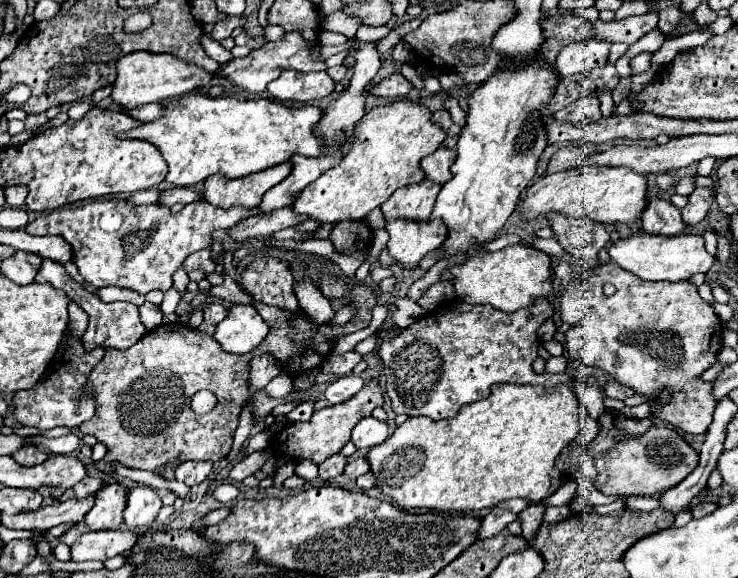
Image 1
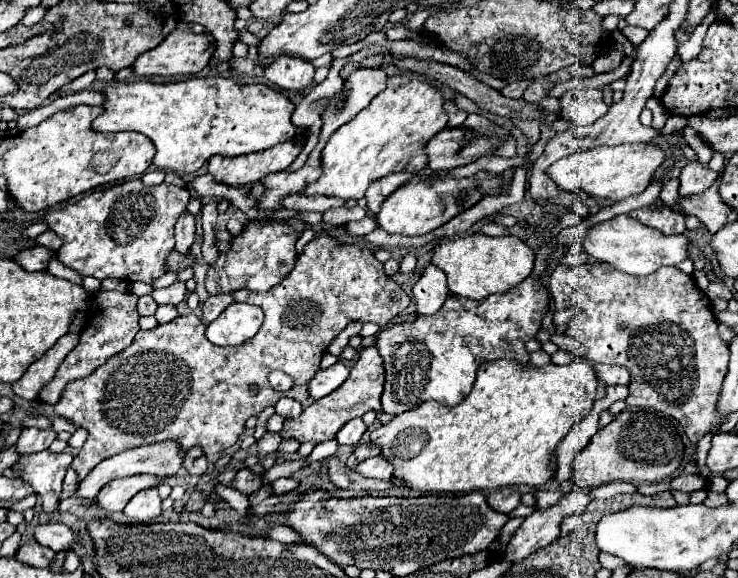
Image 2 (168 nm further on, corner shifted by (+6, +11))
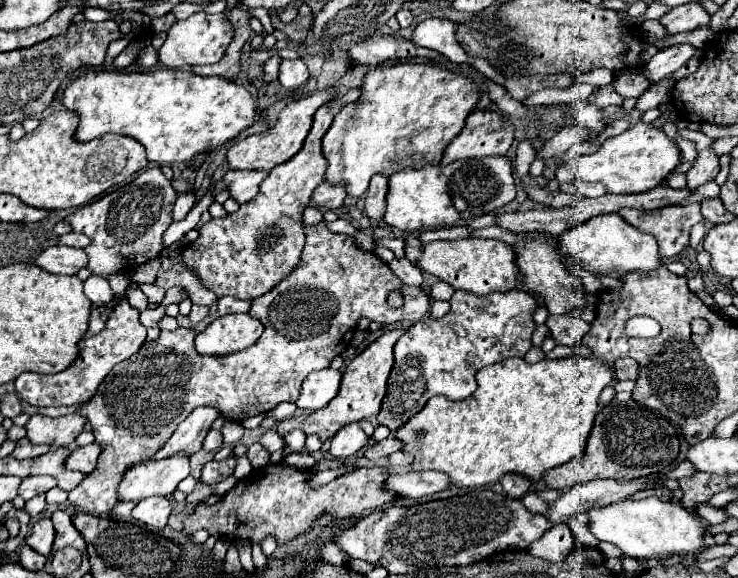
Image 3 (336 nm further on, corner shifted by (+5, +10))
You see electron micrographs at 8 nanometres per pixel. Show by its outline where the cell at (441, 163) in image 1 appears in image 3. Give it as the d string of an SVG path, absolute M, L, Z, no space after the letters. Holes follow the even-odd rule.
M472 111L462 131L444 149L440 165L460 159L482 159L506 155L514 141L514 125L496 111Z

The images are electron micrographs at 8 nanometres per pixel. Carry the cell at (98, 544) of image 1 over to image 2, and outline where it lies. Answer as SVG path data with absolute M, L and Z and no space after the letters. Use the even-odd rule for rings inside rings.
M47 522L47 524L39 524L35 528L35 540L45 546L45 548L51 548L53 552L59 552L59 550L67 550L67 548L73 548L77 542L77 536L71 532L69 526L65 524L59 524L59 522Z

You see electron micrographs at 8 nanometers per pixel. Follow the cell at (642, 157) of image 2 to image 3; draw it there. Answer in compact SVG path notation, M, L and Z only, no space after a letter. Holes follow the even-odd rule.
M638 121L628 131L606 139L604 145L592 153L566 161L566 171L574 179L586 183L602 183L608 193L628 195L628 193L644 193L660 185L660 181L676 169L680 163L680 151L676 143L672 143L662 129L652 129L648 123Z

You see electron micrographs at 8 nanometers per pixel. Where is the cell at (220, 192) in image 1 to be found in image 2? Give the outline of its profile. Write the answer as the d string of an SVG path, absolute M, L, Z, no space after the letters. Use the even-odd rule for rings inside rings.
M289 140L285 144L277 144L277 148L267 148L265 152L255 152L249 156L213 156L209 160L209 172L215 176L217 182L229 186L255 184L271 172L287 170L299 156L299 152L301 144L293 144L293 140Z

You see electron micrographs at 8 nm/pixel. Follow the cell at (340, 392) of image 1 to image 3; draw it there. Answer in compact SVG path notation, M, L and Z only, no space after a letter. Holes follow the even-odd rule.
M332 367L310 373L302 383L302 391L296 405L300 409L310 409L310 411L326 407L338 393L340 379L342 379L342 371L336 371Z

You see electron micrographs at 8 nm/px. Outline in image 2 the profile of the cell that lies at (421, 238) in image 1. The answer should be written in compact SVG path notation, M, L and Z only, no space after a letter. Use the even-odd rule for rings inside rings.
M437 178L433 180L409 180L409 184L403 184L381 204L381 212L377 214L377 222L383 230L389 234L405 234L405 236L423 236L445 222L449 222L453 216L469 210L481 200L481 188L473 188L473 178Z

